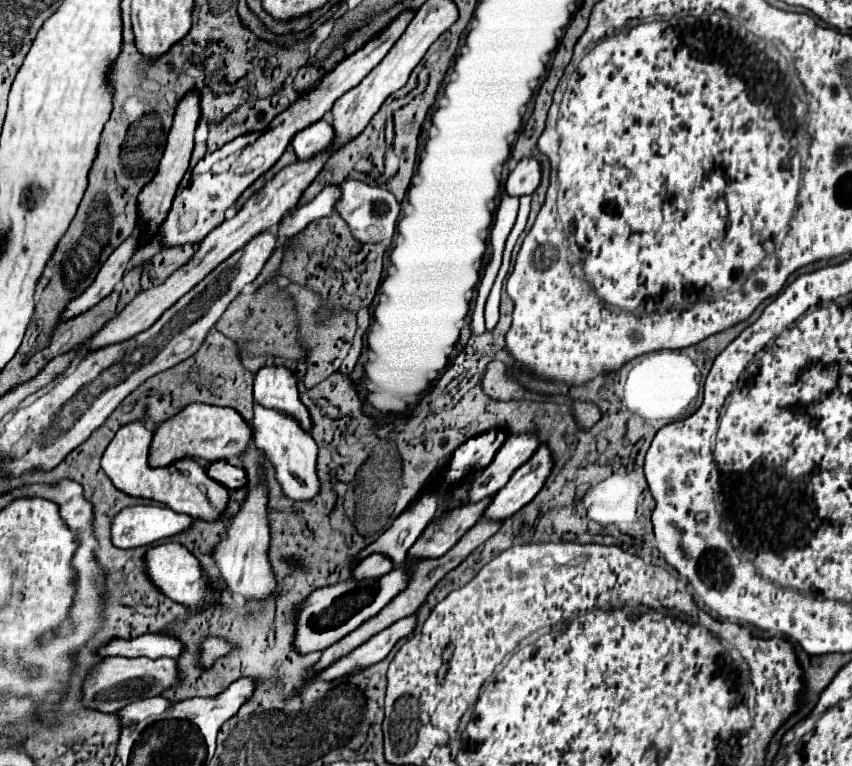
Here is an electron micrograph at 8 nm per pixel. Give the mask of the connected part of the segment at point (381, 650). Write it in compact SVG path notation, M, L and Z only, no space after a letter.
M411 615L411 617L405 617L397 623L393 623L391 627L387 627L383 633L377 633L375 637L371 637L369 641L365 641L361 647L357 647L355 651L351 651L351 655L343 657L341 661L337 661L335 665L329 667L329 671L325 671L323 675L319 675L319 679L323 681L333 681L349 671L357 671L357 667L365 669L381 659L387 657L387 653L393 649L393 645L407 637L417 625L417 617Z

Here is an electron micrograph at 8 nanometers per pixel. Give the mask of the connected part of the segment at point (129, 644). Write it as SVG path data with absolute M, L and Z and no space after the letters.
M153 633L153 635L141 635L141 637L135 637L131 641L125 641L125 639L111 639L109 643L105 643L97 655L99 657L113 657L113 655L121 655L121 657L139 657L139 655L145 655L145 657L151 657L151 659L157 659L157 657L179 657L181 653L181 643L173 637L167 637L167 635L161 635L161 633Z

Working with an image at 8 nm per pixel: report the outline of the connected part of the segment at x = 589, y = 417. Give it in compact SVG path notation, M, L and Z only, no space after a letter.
M573 401L573 411L577 415L579 427L583 427L583 429L591 429L601 419L599 407L589 401Z

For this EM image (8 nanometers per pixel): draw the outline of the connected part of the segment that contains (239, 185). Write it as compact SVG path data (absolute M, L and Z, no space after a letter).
M403 11L385 31L379 33L379 37L371 39L363 49L359 49L357 53L353 53L351 57L347 57L345 61L341 61L331 73L325 75L325 79L319 83L319 87L315 87L313 91L309 91L307 95L303 95L299 101L295 101L293 107L289 107L287 111L279 113L271 125L267 127L267 131L259 131L259 133L247 133L241 135L239 139L223 145L221 149L207 153L193 171L191 183L179 191L173 199L173 207L167 215L167 219L163 221L163 227L159 229L159 233L163 233L163 243L165 245L183 245L183 243L197 243L201 241L211 229L215 229L219 223L223 223L225 219L225 211L239 199L239 195L257 179L261 177L265 171L269 171L277 159L283 155L283 151L287 149L291 137L299 131L303 131L305 127L309 127L311 123L323 119L323 115L327 111L331 111L333 103L347 93L349 89L353 89L355 85L361 83L361 79L387 55L387 51L395 45L395 41L399 39L399 35L403 35L407 23L413 19L413 11Z

